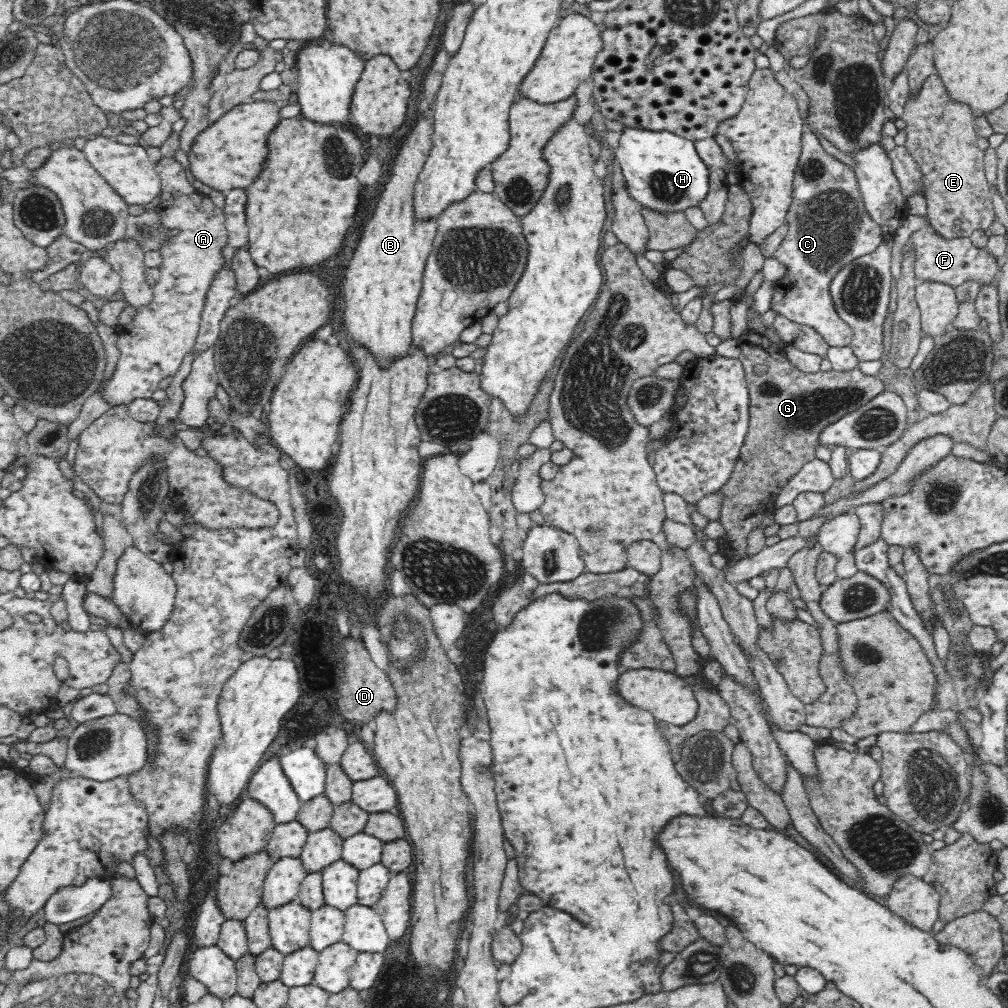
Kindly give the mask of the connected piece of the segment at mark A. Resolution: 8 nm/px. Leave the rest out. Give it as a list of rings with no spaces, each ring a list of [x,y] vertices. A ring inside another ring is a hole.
[[[162,158],[155,166],[161,180],[160,203],[154,208],[161,215],[163,226],[180,230],[174,238],[164,244],[161,253],[161,276],[152,286],[154,298],[148,306],[138,309],[132,324],[120,329],[118,348],[120,361],[112,378],[100,384],[104,399],[111,405],[132,403],[136,399],[152,399],[152,395],[160,388],[160,382],[168,376],[174,376],[180,369],[184,358],[194,349],[201,328],[202,312],[205,309],[206,296],[210,292],[214,278],[222,268],[226,268],[225,246],[229,242],[229,230],[226,227],[224,208],[216,208],[208,196],[202,196],[196,188],[192,188],[186,170],[172,158]]]

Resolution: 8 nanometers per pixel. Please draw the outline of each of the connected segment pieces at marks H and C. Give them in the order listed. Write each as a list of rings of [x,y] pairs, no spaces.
[[[625,127],[620,138],[616,158],[620,162],[622,174],[627,183],[626,189],[631,198],[641,207],[648,211],[654,211],[660,216],[684,213],[687,208],[700,207],[702,200],[709,193],[710,167],[698,154],[695,142],[677,136],[669,130],[652,131]]]
[[[809,129],[801,139],[801,156],[786,222],[790,223],[787,237],[778,245],[773,257],[786,265],[787,270],[774,288],[771,309],[813,328],[831,349],[850,347],[853,330],[836,312],[827,286],[846,263],[874,252],[884,236],[867,214],[852,167],[830,156]]]

